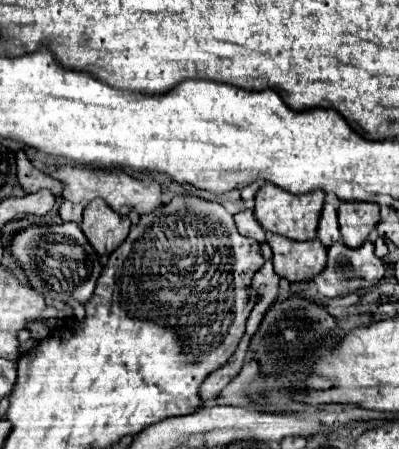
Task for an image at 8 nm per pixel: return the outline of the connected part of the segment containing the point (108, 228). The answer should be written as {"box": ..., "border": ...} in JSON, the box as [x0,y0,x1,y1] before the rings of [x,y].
{"box":[81,200,129,256],"border":[[[93,200],[85,206],[81,230],[101,256],[111,254],[127,238],[129,226],[129,218],[117,214],[103,200]]]}

